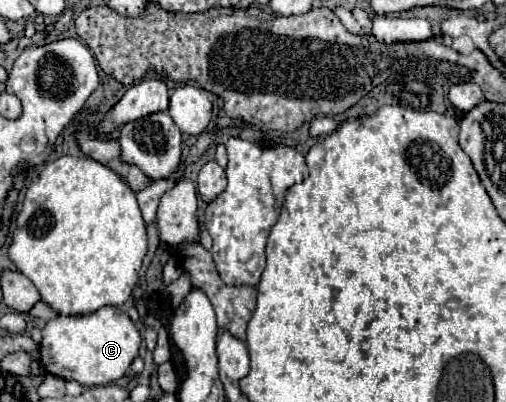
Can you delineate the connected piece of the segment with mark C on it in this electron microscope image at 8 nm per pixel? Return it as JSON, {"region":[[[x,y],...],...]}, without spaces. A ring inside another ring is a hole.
{"region":[[[107,305],[83,317],[55,317],[43,327],[41,367],[57,377],[75,379],[81,385],[107,385],[121,379],[141,347],[135,323],[119,307]]]}

